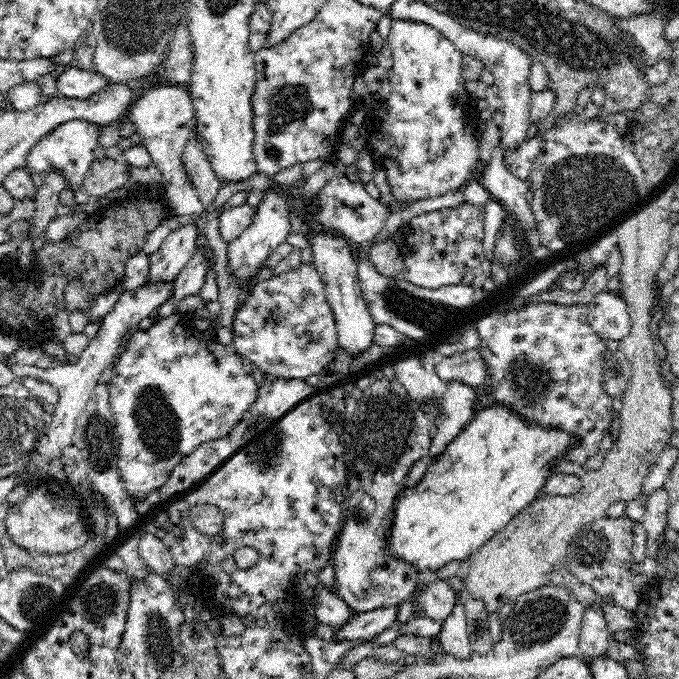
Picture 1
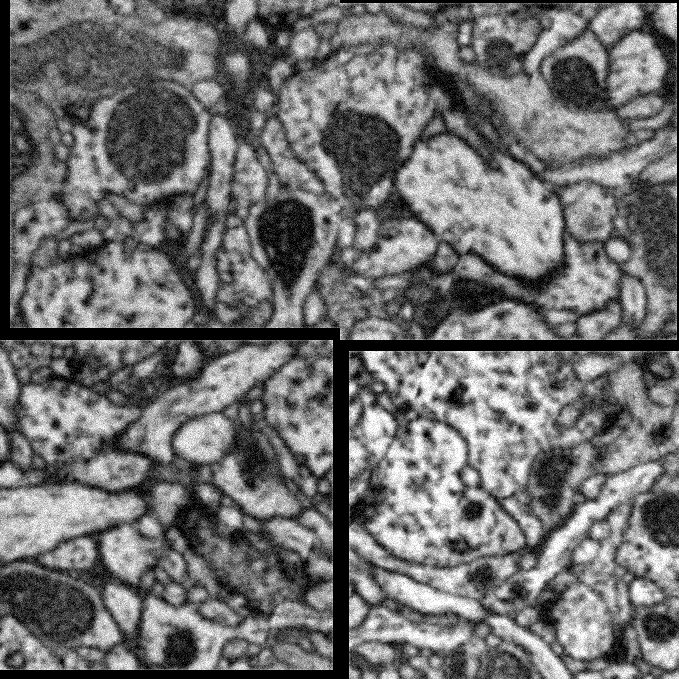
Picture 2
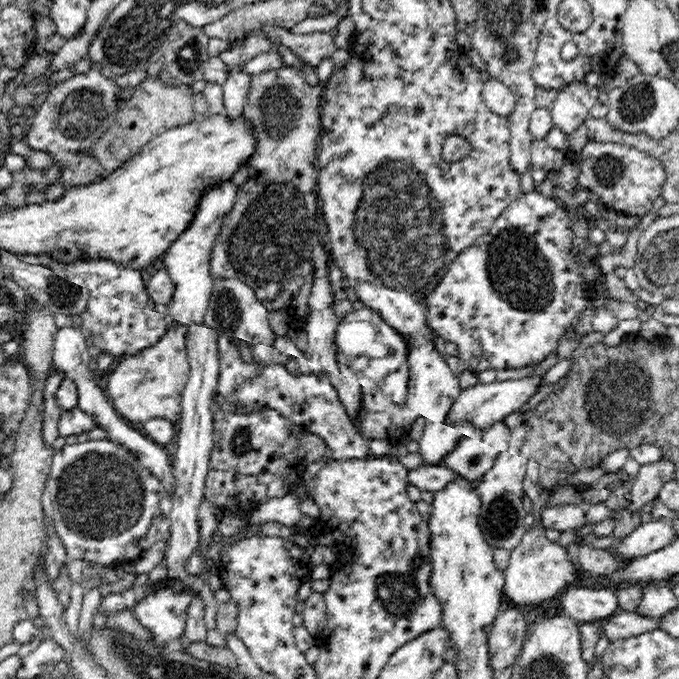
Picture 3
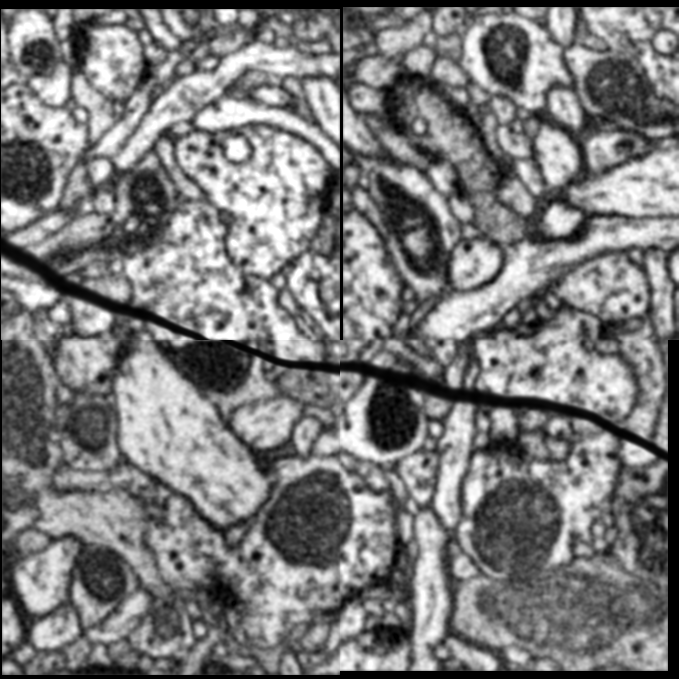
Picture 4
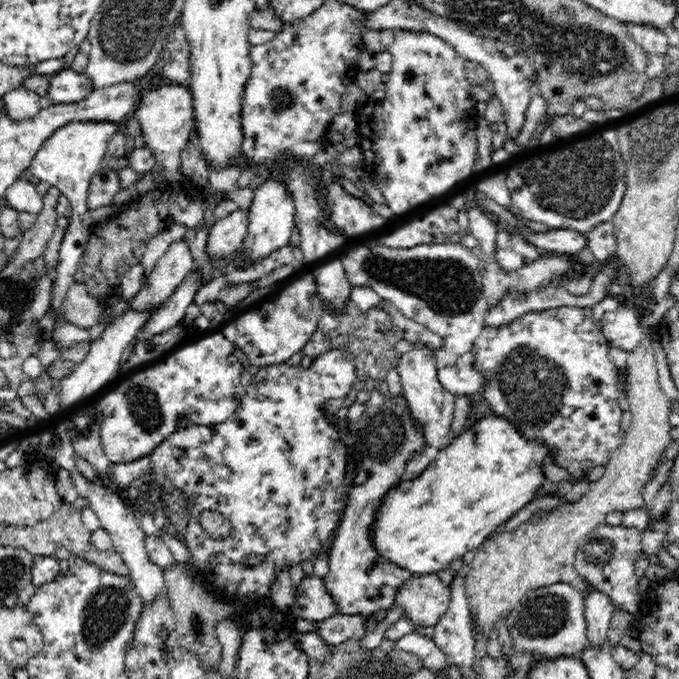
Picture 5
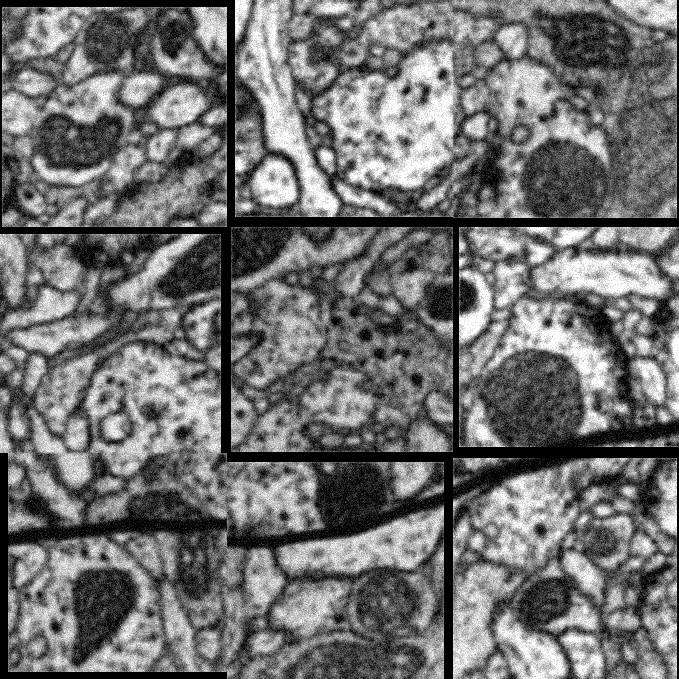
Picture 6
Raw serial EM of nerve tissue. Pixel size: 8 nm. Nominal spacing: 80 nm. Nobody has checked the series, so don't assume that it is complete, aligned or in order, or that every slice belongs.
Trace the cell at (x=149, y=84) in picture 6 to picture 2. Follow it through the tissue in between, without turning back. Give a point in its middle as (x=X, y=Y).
(x=124, y=603)

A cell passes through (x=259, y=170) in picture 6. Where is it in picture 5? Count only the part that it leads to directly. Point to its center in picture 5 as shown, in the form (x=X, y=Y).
(x=272, y=216)

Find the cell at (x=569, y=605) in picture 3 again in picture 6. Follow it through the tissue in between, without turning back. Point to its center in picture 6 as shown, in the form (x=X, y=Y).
(x=29, y=82)

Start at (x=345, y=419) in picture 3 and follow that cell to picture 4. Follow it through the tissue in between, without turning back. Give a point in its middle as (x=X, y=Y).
(x=384, y=420)

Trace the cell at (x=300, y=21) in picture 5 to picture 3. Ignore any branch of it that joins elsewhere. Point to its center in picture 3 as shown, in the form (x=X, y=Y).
(x=379, y=599)

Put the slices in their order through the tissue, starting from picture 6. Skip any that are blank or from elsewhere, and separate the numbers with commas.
6, 4, 2, 5, 1, 3

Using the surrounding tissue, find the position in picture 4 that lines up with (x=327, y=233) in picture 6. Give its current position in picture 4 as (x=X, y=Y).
(x=448, y=328)

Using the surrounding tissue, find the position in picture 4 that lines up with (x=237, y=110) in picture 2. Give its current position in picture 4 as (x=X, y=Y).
(x=430, y=550)

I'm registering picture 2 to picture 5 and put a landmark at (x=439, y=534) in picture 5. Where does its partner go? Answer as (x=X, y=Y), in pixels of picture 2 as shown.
(x=521, y=197)

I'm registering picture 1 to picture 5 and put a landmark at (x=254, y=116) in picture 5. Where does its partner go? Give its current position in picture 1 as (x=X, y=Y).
(x=257, y=118)

